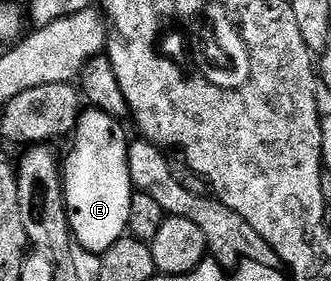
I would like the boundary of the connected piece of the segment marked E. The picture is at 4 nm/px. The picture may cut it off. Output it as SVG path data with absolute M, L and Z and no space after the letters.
M85 109L76 122L72 151L62 162L68 226L72 229L75 245L91 254L103 256L119 238L128 234L134 187L128 167L130 137L124 125L121 119L106 112Z

